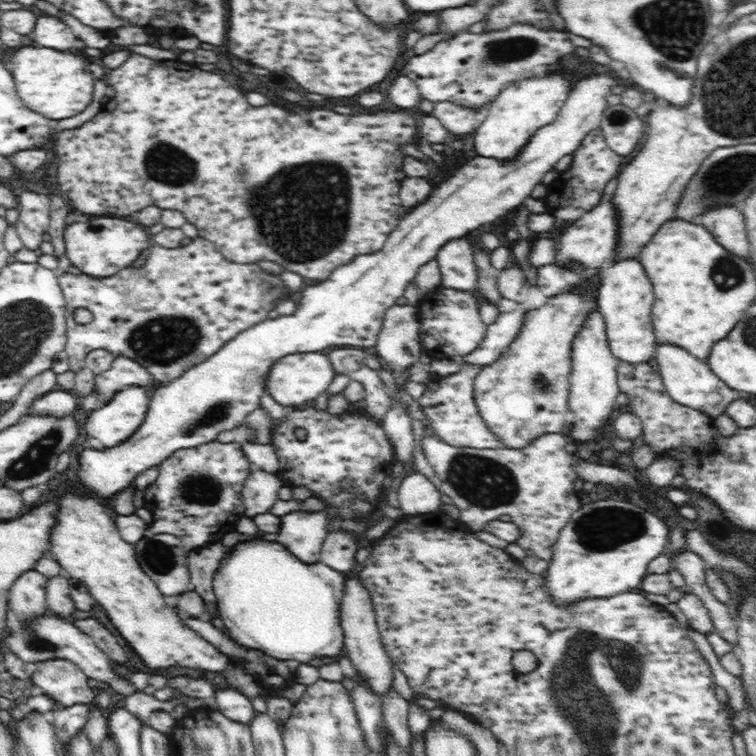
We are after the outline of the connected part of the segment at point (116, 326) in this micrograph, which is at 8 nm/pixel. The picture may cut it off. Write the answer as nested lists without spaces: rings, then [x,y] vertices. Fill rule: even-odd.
[[[200,236],[190,244],[180,245],[178,248],[154,246],[144,266],[124,268],[120,274],[114,274],[110,278],[66,273],[58,281],[66,299],[67,338],[63,354],[68,359],[70,370],[78,372],[85,366],[84,360],[89,352],[104,348],[116,357],[126,356],[135,360],[163,384],[172,382],[189,368],[204,362],[242,331],[266,320],[268,310],[276,306],[276,302],[272,300],[280,300],[286,296],[286,288],[278,276],[262,270],[258,263],[230,262],[214,243]],[[78,308],[87,308],[90,312],[89,323],[76,322],[74,312]]]

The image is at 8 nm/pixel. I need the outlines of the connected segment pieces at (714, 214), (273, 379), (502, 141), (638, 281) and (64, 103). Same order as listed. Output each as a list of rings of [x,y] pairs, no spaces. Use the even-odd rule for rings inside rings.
[[[724,205],[702,213],[698,224],[704,225],[712,233],[714,240],[736,256],[750,258],[749,243],[744,215],[734,205]]]
[[[321,351],[290,354],[283,356],[271,366],[265,382],[265,392],[282,406],[298,407],[313,401],[326,392],[331,380],[337,374],[338,372],[334,370],[332,362],[330,362],[330,357]]]
[[[544,74],[522,78],[505,86],[485,109],[474,135],[474,148],[483,158],[500,161],[514,160],[538,128],[556,120],[572,86],[562,74]]]
[[[637,258],[615,260],[596,270],[600,281],[597,308],[605,320],[605,331],[611,354],[618,362],[639,364],[655,356],[656,339],[651,321],[655,299],[650,279]]]
[[[24,46],[12,56],[9,66],[19,98],[34,112],[52,120],[62,120],[80,114],[94,92],[94,78],[88,74],[88,62],[80,56],[58,52],[52,48]]]

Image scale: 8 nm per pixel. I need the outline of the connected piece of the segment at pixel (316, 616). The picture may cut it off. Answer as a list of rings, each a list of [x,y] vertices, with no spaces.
[[[253,537],[248,541],[238,541],[228,551],[216,570],[213,578],[213,591],[216,595],[217,608],[220,610],[220,616],[224,620],[226,630],[230,637],[238,644],[247,648],[256,648],[260,652],[264,652],[267,656],[278,658],[278,660],[297,660],[301,663],[307,663],[318,657],[337,657],[342,652],[344,644],[344,635],[342,635],[342,626],[340,625],[340,603],[344,594],[344,573],[340,573],[322,562],[314,562],[314,564],[306,564],[291,554],[283,544],[276,541],[266,541],[262,538]]]

